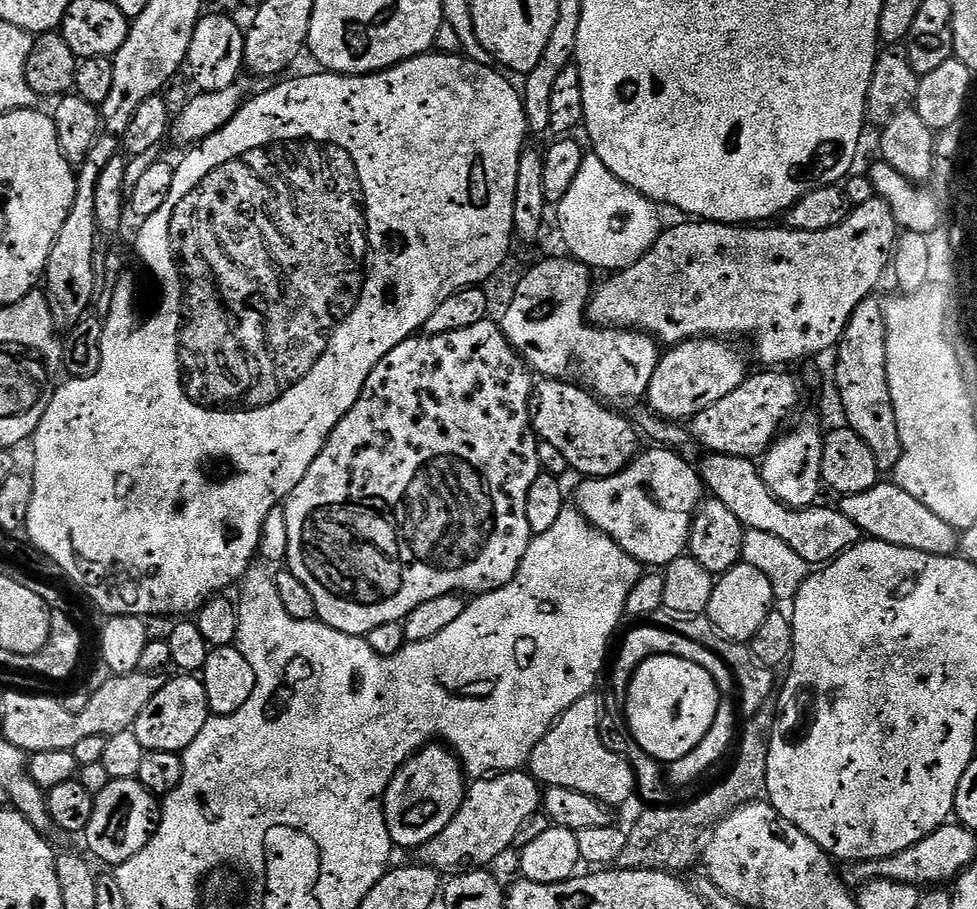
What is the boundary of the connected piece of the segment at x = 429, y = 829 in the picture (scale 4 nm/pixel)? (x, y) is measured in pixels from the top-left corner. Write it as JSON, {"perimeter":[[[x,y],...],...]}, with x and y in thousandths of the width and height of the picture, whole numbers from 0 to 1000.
{"perimeter":[[[442,816],[426,826],[403,851],[393,875],[393,899],[402,930],[406,934],[429,935],[433,928],[440,926],[448,917],[452,917],[452,913],[456,913],[456,909],[461,909],[461,900],[465,900],[465,895],[469,895],[476,875],[477,850],[462,823]]]}

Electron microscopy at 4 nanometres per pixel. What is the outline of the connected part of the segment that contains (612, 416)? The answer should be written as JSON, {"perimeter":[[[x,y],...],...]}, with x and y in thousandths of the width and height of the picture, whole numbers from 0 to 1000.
{"perimeter":[[[557,416],[545,429],[545,473],[579,504],[582,516],[598,526],[627,524],[637,518],[656,496],[657,480],[641,457],[634,458],[619,441],[593,421]]]}

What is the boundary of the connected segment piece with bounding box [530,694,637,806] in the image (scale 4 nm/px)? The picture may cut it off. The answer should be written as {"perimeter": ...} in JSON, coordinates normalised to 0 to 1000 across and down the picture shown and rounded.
{"perimeter":[[[610,763],[592,768],[565,798],[545,826],[544,853],[554,864],[566,867],[579,865],[579,869],[596,869],[623,887],[639,884],[652,870],[651,850],[646,839],[631,827],[625,827],[614,811],[614,770]]]}

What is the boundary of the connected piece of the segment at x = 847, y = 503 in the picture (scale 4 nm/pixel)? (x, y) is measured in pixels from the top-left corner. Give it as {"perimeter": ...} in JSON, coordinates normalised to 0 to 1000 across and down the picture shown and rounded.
{"perimeter":[[[915,530],[896,532],[890,539],[882,539],[882,543],[861,546],[858,560],[880,581],[885,591],[960,613],[975,612],[982,606],[983,590],[980,582],[965,574],[964,570]]]}

